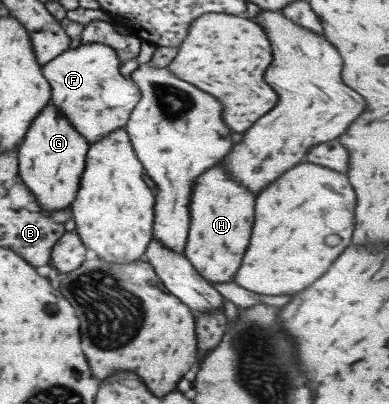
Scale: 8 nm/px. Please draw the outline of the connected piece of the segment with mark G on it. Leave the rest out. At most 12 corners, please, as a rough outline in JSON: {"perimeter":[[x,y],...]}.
{"perimeter":[[48,102],[16,151],[46,212],[70,208],[89,147]]}

